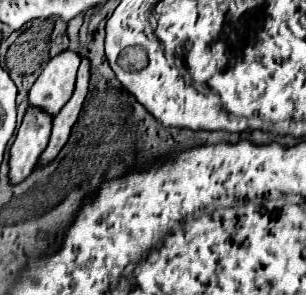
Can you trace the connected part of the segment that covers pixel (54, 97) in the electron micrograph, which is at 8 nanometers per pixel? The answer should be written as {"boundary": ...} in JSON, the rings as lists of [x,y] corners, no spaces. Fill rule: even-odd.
{"boundary":[[[72,48],[54,56],[30,88],[30,104],[46,108],[46,112],[56,116],[74,92],[80,60],[80,54]]]}

